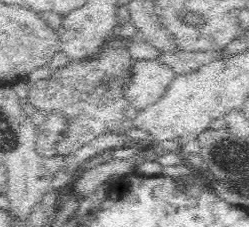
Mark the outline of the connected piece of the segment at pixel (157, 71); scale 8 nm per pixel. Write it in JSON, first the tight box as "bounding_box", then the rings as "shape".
{"bounding_box":[121,59,175,109],"shape":[[[131,59],[127,81],[121,83],[121,92],[135,109],[145,109],[155,103],[175,77],[175,72],[155,59]]]}

